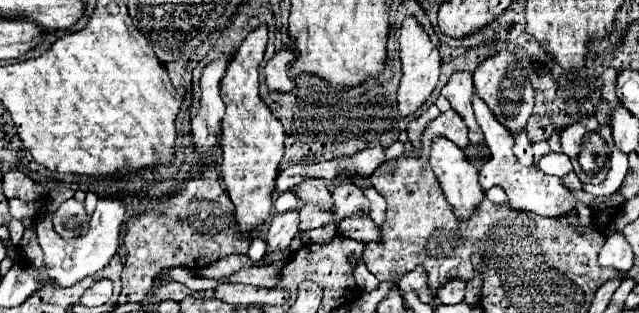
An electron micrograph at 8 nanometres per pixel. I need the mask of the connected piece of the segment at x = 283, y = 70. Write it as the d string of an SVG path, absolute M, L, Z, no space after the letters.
M287 48L277 52L265 66L265 84L269 92L291 92L295 90L293 76L289 72L291 64L295 62L295 54Z

